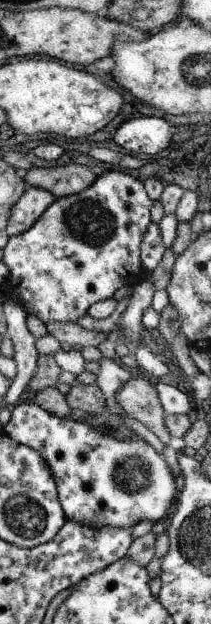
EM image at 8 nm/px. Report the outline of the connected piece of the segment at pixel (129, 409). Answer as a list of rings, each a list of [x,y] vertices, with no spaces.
[[[137,370],[133,372],[134,377],[127,383],[122,385],[122,388],[116,393],[117,403],[121,406],[122,410],[132,418],[136,418],[151,430],[162,444],[168,445],[170,442],[171,434],[165,427],[165,415],[166,412],[161,405],[158,393],[153,387],[154,381],[146,377],[141,371]]]

